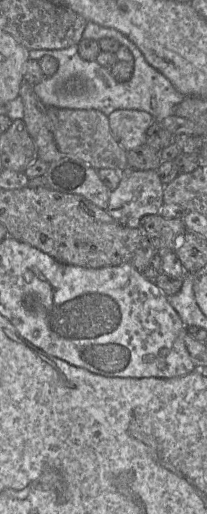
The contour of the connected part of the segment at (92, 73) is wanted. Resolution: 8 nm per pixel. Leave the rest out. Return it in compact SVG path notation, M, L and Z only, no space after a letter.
M87 22L82 38L100 40L114 38L121 45L126 46L133 55L133 73L125 82L117 81L107 69L94 61L87 61L80 57L77 45L64 49L31 49L29 57L38 61L43 56L51 56L58 62L58 70L51 77L32 86L33 91L47 107L65 109L94 109L109 116L118 109L134 109L148 112L154 120L162 120L174 115L174 108L183 96L173 84L158 70L152 67L143 56L140 49L124 34L113 28L102 27L94 22Z

